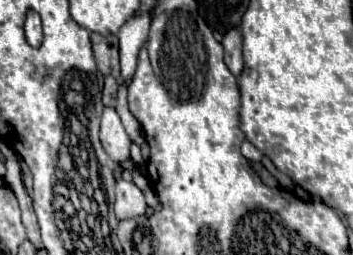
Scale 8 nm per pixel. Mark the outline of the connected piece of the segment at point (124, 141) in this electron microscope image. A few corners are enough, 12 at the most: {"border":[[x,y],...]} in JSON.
{"border":[[103,108],[101,144],[117,164],[129,160],[131,140],[115,112]]}

